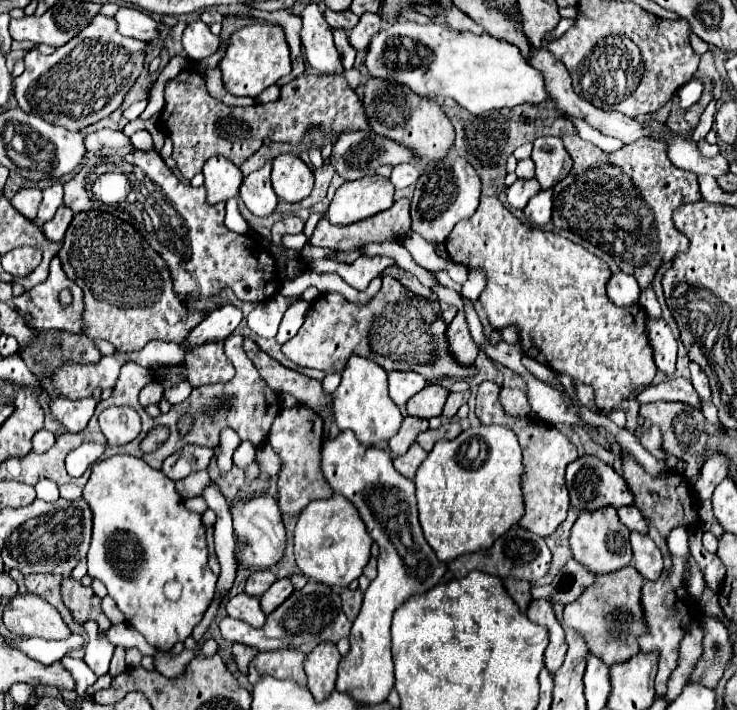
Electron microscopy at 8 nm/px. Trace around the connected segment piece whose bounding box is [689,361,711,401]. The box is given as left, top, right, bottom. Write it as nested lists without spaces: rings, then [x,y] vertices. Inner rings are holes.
[[[693,361],[689,363],[689,369],[691,369],[691,383],[693,383],[693,387],[697,389],[699,397],[701,397],[703,401],[709,401],[709,399],[711,399],[711,389],[705,371],[701,371],[701,367],[699,367],[697,363],[693,363]]]

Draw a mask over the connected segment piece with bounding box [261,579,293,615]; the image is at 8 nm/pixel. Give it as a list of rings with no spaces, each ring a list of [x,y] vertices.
[[[277,579],[267,591],[265,595],[261,595],[261,609],[263,613],[271,613],[275,607],[279,607],[289,595],[293,593],[293,585],[289,579]]]

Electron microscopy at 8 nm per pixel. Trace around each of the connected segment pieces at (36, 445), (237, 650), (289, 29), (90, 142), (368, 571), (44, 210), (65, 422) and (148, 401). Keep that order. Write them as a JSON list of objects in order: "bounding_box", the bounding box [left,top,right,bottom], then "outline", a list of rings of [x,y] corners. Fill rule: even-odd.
[{"bounding_box":[32,430,55,453],"outline":[[[39,430],[32,439],[32,450],[35,453],[45,453],[45,451],[49,451],[51,447],[53,447],[53,443],[55,443],[55,436],[53,433],[44,430]],[[43,435],[47,435],[47,437],[43,437]]]},{"bounding_box":[233,643,259,673],"outline":[[[235,643],[233,645],[233,657],[235,657],[235,663],[239,667],[241,673],[247,673],[247,667],[251,663],[251,659],[257,655],[259,651],[253,649],[253,647],[247,647],[247,645],[241,645],[241,643]]]},{"bounding_box":[249,9,305,87],"outline":[[[253,9],[249,15],[261,17],[265,21],[273,21],[273,23],[281,25],[285,35],[287,35],[287,43],[291,47],[293,71],[288,76],[281,78],[277,85],[281,87],[301,75],[303,69],[305,69],[305,61],[303,61],[303,53],[301,53],[301,37],[299,37],[299,33],[301,33],[301,17],[297,17],[295,13],[289,13],[289,11],[273,11],[273,13],[269,13],[269,11],[259,11],[259,9]]]},{"bounding_box":[85,129,131,151],"outline":[[[101,129],[101,131],[95,131],[95,133],[89,133],[85,137],[85,147],[87,151],[99,151],[103,147],[107,149],[123,149],[127,147],[131,141],[129,137],[123,133],[123,131],[113,131],[113,129]]]},{"bounding_box":[363,543,379,579],"outline":[[[373,543],[373,549],[371,549],[371,559],[367,563],[367,567],[363,569],[363,575],[367,579],[373,579],[377,575],[377,555],[379,555],[379,547]]]},{"bounding_box":[37,183,63,223],"outline":[[[53,183],[51,187],[43,189],[43,201],[37,213],[37,219],[41,223],[53,219],[53,215],[57,213],[57,209],[63,205],[63,185],[61,183]]]},{"bounding_box":[49,397,95,433],"outline":[[[49,397],[49,411],[51,415],[69,431],[69,433],[81,433],[95,411],[95,399],[63,399],[63,397]]]},{"bounding_box":[139,382,163,407],"outline":[[[157,382],[147,384],[139,393],[139,402],[143,407],[158,404],[163,396],[163,387]]]}]

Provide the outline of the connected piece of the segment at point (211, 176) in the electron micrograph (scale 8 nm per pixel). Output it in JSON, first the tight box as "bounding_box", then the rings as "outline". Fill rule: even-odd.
{"bounding_box":[203,157,243,205],"outline":[[[211,157],[209,163],[203,167],[205,175],[205,189],[207,189],[207,203],[215,205],[239,195],[239,187],[243,183],[241,171],[229,163],[225,157]]]}

